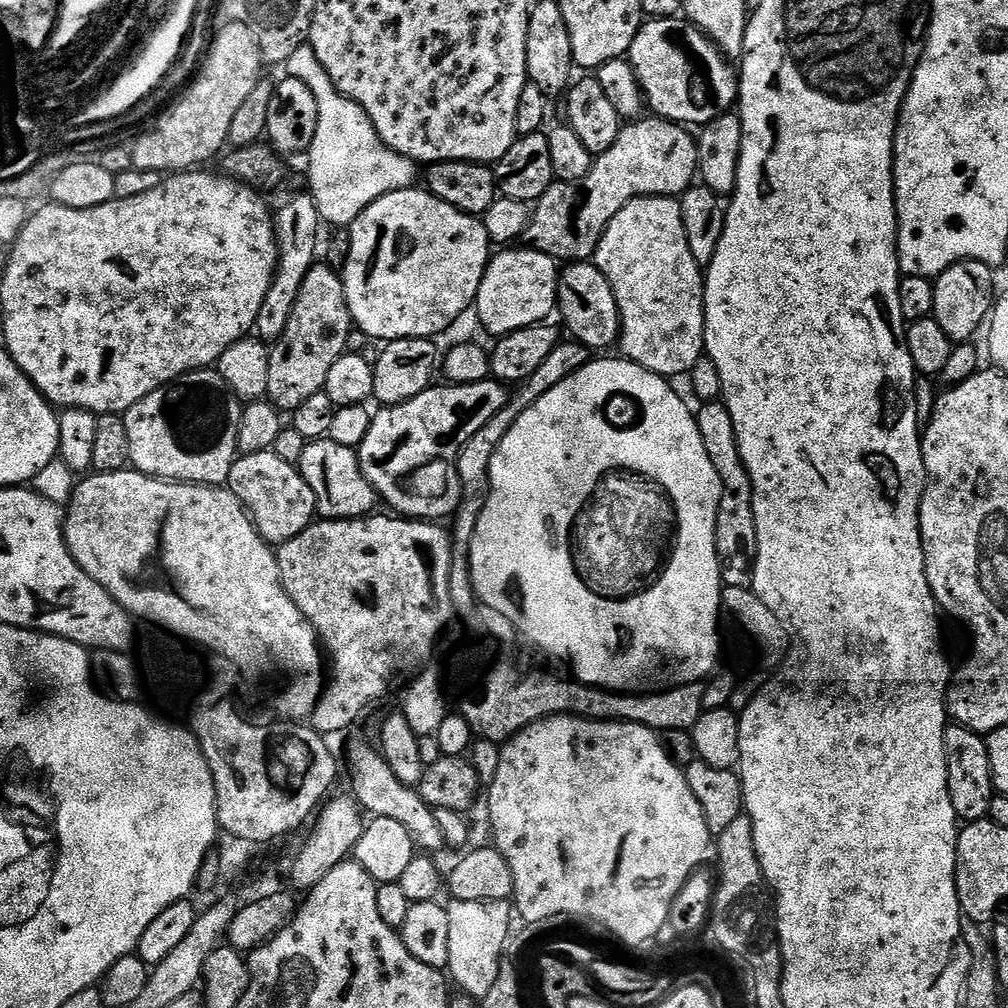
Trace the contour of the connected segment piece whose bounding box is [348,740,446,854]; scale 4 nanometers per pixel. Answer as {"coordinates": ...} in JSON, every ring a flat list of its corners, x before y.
{"coordinates":[[364,740,349,742,348,780,352,783,351,795,369,817,394,818,394,822,406,826,421,853,437,854,436,852,445,851,446,845,442,832,438,830,435,811,422,801,415,787,398,782,398,778,394,778,394,770,386,766,379,747,372,745,371,748]]}

